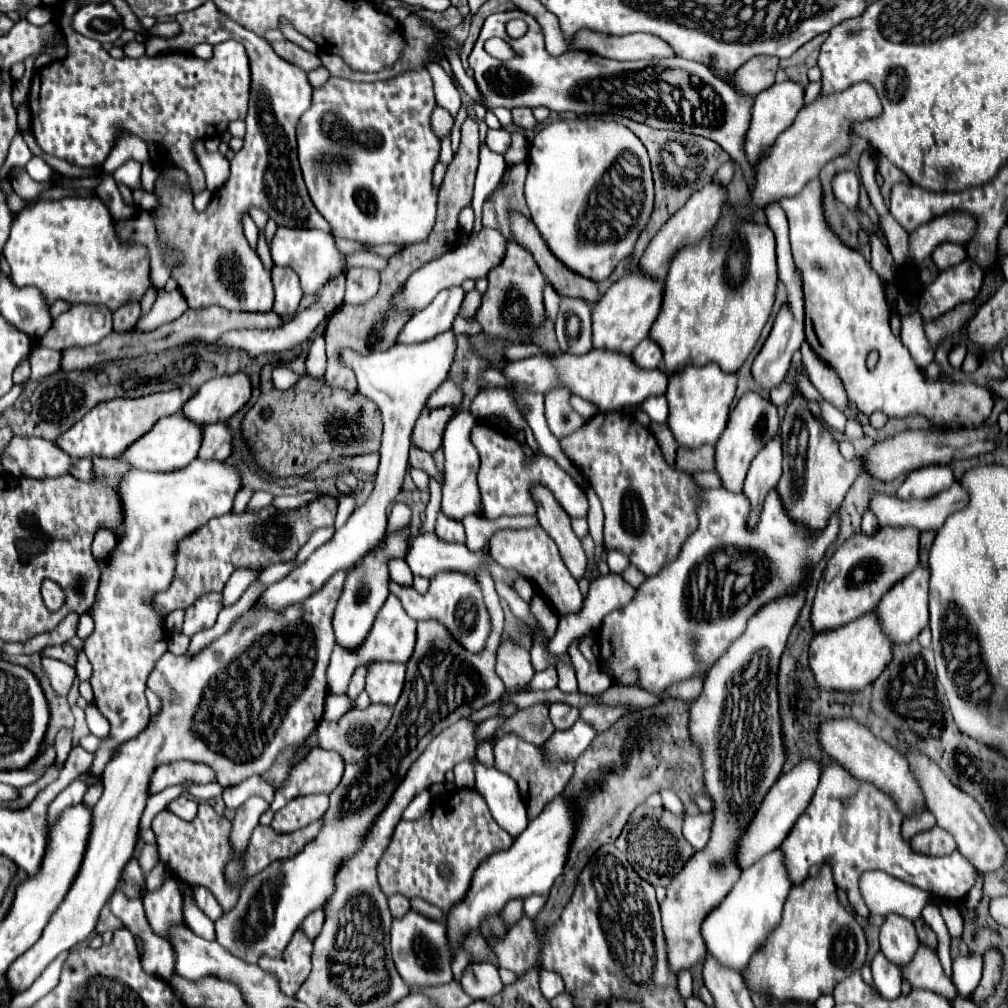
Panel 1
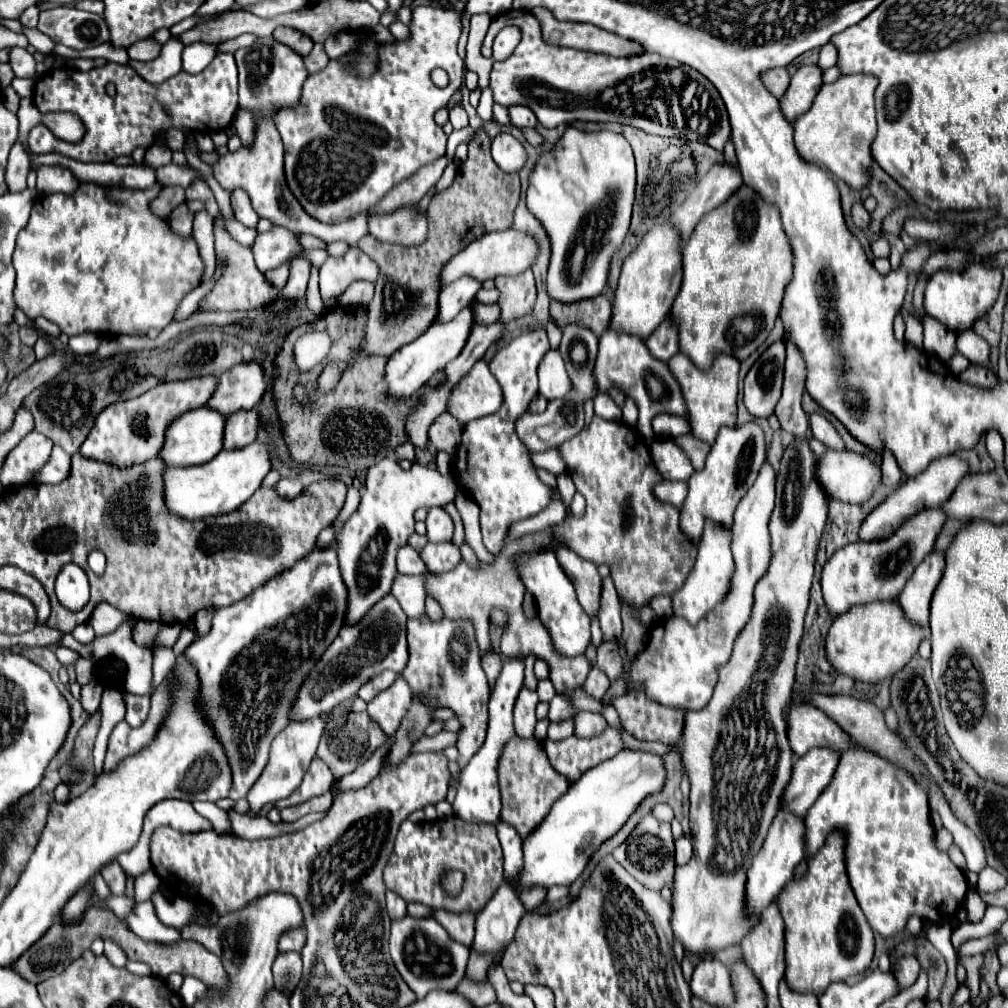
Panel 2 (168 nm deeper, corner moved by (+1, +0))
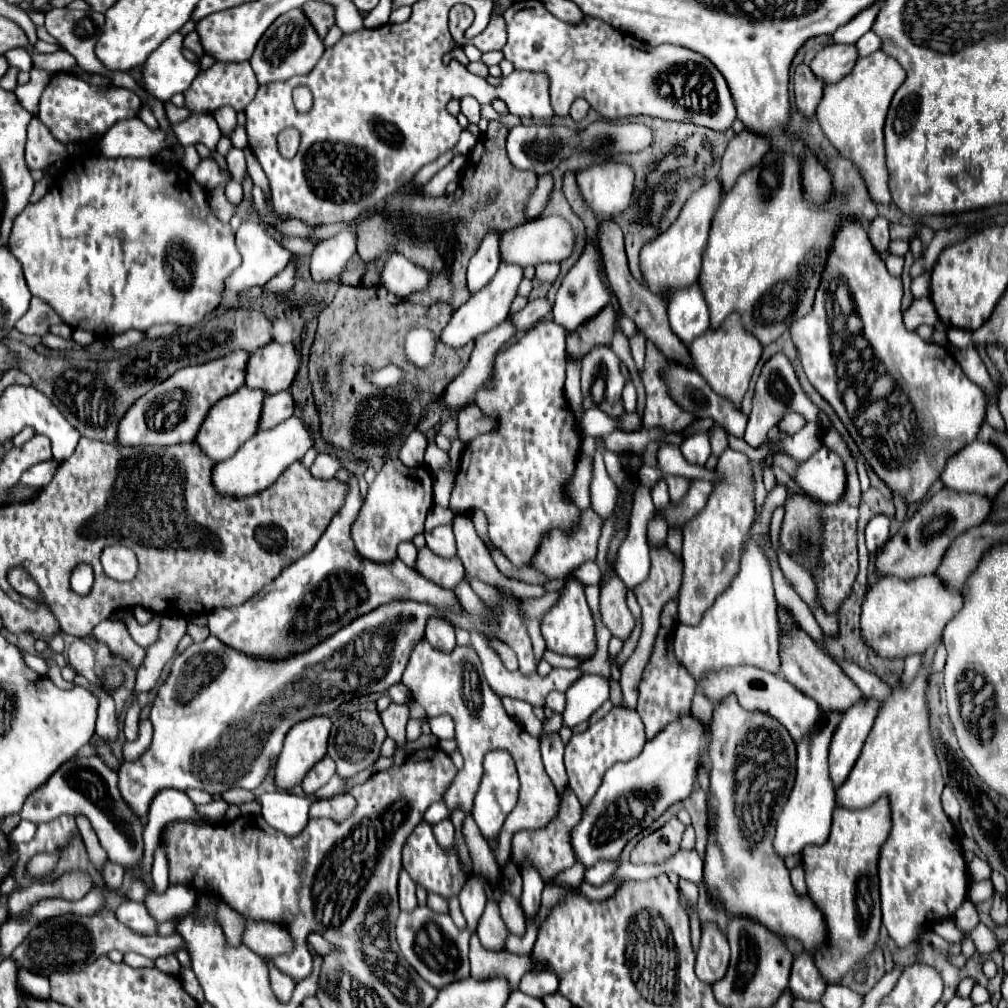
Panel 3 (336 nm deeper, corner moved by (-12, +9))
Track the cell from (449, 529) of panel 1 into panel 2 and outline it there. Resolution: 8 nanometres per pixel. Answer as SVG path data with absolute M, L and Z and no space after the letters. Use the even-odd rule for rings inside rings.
M440 543L440 545L426 545L420 551L420 557L424 559L426 571L440 575L444 571L452 571L452 567L456 567L456 563L460 563L460 551L456 545L448 543Z

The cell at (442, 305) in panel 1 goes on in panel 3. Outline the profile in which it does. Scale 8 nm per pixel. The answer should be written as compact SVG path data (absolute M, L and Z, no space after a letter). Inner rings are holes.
M500 231L490 232L485 236L477 252L473 254L469 268L467 268L467 288L471 294L479 292L483 286L487 286L493 280L493 274L497 272L497 266L501 264L499 258Z

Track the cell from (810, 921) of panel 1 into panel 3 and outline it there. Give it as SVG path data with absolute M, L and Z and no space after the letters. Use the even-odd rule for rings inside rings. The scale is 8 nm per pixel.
M885 798L863 810L835 808L831 836L821 846L803 850L803 868L807 894L823 912L827 940L813 952L815 966L827 984L839 984L841 978L873 954L881 930L877 852L891 826L889 804Z

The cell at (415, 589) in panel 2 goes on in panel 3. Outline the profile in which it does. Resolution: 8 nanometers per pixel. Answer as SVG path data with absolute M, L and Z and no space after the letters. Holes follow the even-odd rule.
M429 620L427 622L427 628L425 628L425 638L433 644L433 646L437 646L437 648L441 648L441 650L453 650L453 646L455 646L455 632L453 632L453 626L447 622L447 620Z

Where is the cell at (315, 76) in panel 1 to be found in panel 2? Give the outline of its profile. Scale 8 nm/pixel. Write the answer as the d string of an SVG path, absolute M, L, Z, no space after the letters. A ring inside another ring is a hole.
M314 43L314 49L304 57L304 63L310 73L318 73L320 69L324 69L328 65L328 55L324 51L324 43Z

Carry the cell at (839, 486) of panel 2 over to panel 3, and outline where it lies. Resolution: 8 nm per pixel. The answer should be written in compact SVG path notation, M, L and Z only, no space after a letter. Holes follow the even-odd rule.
M821 446L809 460L801 462L795 480L807 496L835 504L845 496L847 470L839 454Z

